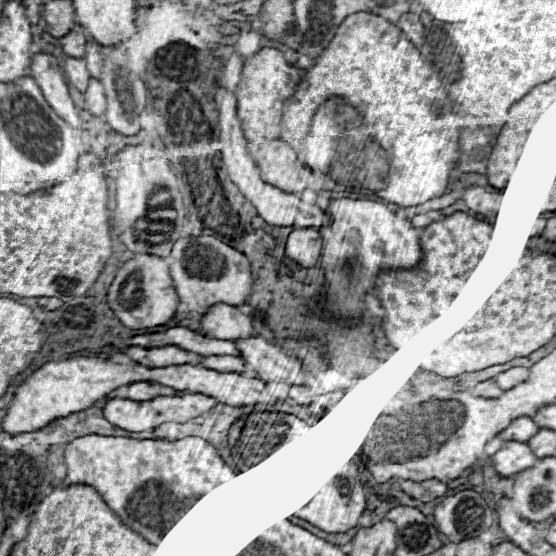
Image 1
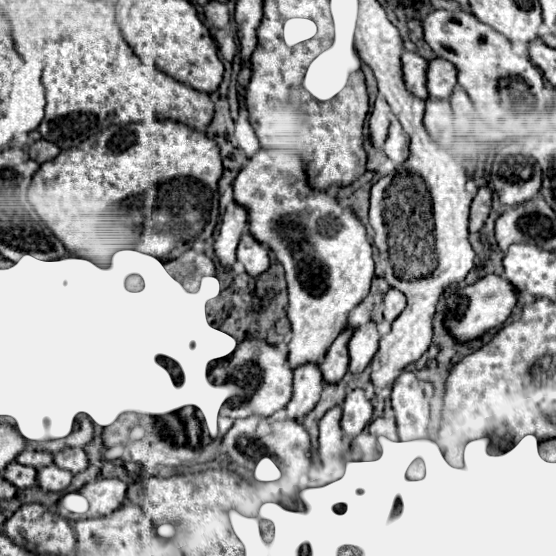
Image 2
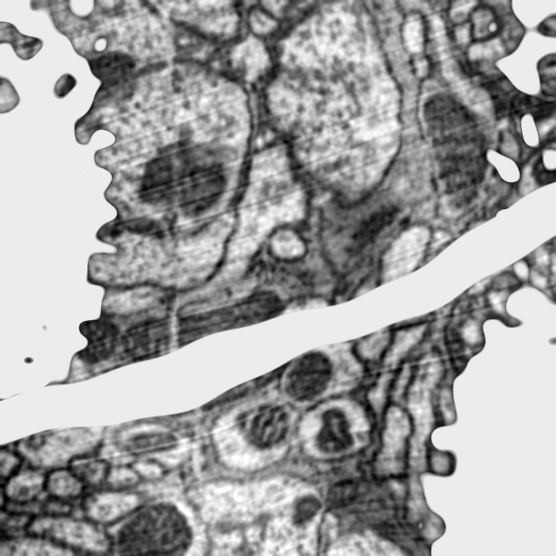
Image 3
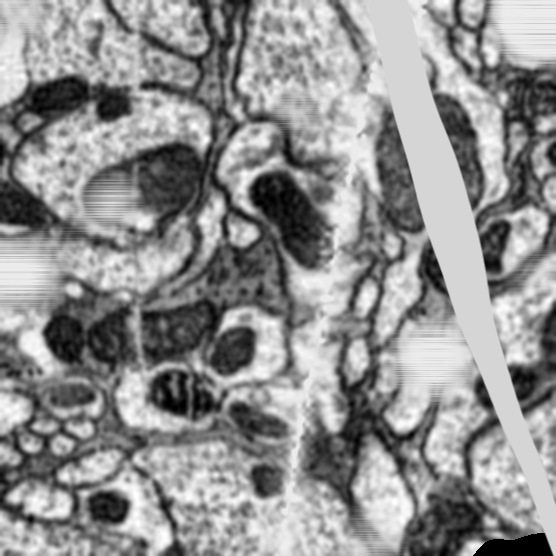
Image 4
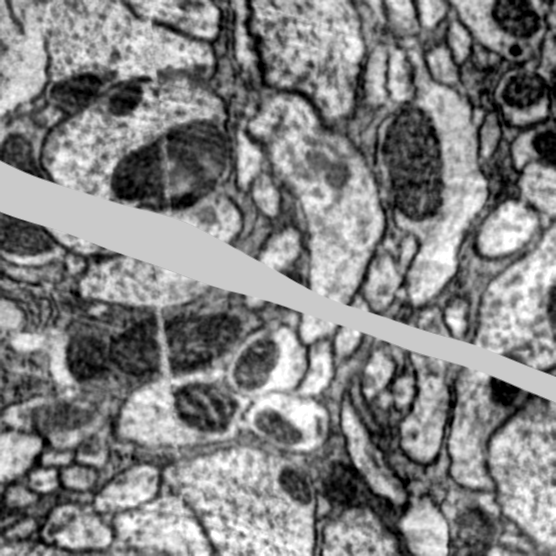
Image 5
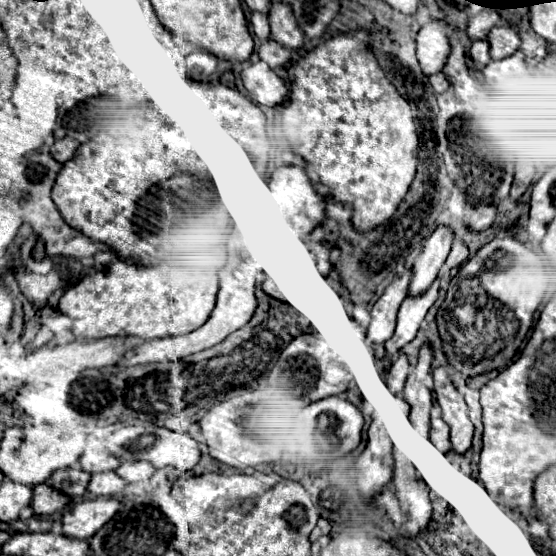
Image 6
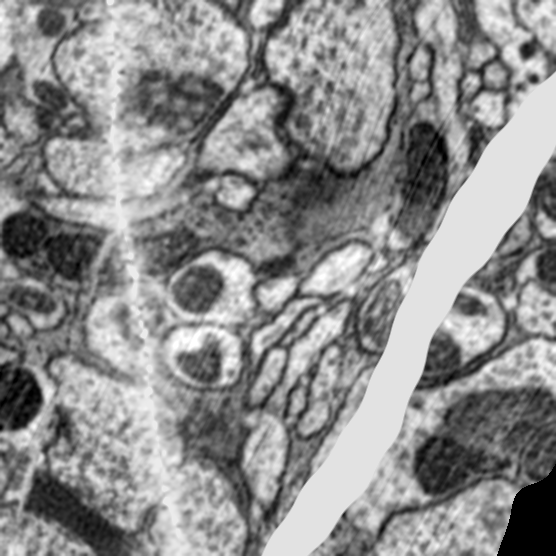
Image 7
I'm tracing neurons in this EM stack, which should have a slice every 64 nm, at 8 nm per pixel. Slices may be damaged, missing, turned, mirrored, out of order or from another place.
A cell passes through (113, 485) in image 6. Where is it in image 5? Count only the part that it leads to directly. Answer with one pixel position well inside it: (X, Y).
(76, 478)

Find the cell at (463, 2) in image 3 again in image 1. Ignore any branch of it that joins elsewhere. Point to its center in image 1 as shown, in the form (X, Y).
(554, 417)

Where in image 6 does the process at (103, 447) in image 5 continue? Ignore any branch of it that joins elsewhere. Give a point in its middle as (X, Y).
(133, 471)

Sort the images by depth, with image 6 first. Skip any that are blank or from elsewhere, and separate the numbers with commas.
6, 3, 7, 1, 4, 2, 5

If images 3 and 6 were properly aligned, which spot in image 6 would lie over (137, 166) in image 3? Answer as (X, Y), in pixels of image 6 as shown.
(128, 201)

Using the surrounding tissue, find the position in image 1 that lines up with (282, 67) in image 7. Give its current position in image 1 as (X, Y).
(434, 241)

